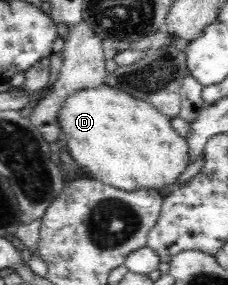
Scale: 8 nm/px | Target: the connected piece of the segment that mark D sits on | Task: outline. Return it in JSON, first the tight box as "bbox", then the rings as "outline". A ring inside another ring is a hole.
{"bbox":[58,84,189,192],"outline":[[[106,84],[71,93],[58,110],[61,133],[67,138],[68,152],[76,164],[86,167],[101,182],[127,192],[143,188],[159,190],[169,186],[177,182],[177,178],[189,166],[189,143],[175,131],[171,121],[152,104]]]}

